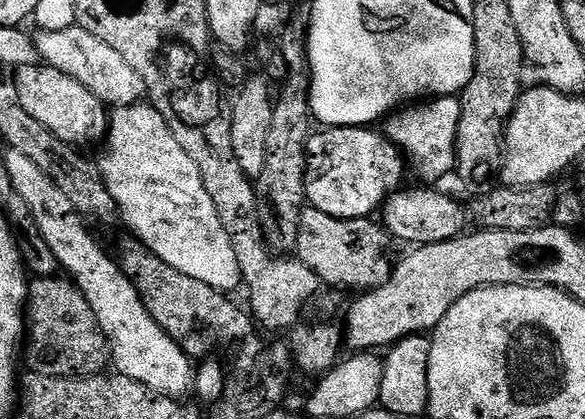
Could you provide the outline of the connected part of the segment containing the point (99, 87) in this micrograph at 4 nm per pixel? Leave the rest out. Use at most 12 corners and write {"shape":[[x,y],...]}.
{"shape":[[81,27],[34,33],[39,58],[108,106],[144,99],[143,79]]}

